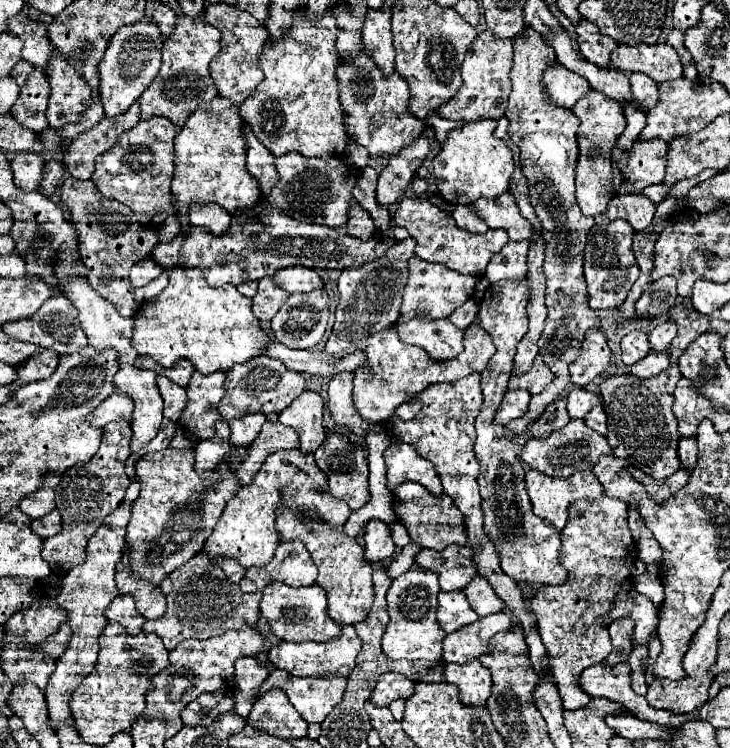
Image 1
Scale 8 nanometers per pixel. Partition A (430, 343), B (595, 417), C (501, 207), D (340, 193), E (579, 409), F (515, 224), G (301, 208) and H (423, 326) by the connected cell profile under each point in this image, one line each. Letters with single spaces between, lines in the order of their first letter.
A H
B
C F
D G
E

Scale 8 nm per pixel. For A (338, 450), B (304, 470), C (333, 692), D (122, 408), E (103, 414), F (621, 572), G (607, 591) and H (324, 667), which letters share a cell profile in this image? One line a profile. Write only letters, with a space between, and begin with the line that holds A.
A
B
C
D E
F G
H

